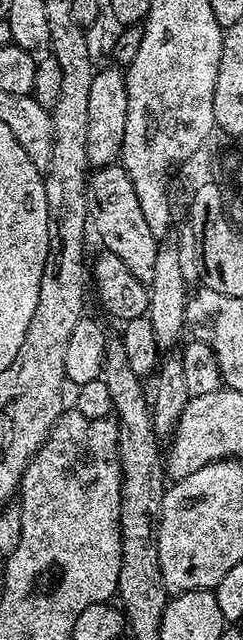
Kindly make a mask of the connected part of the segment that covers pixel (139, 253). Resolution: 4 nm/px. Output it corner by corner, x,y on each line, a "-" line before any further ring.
121,165
96,167
90,172
87,181
87,209
89,223
99,234
102,250
121,257
125,269
137,277
137,281
148,285
153,281
153,273
157,262
160,240
153,237
149,224
141,213
141,205
137,202
137,192
133,189
133,181
129,181
129,173

